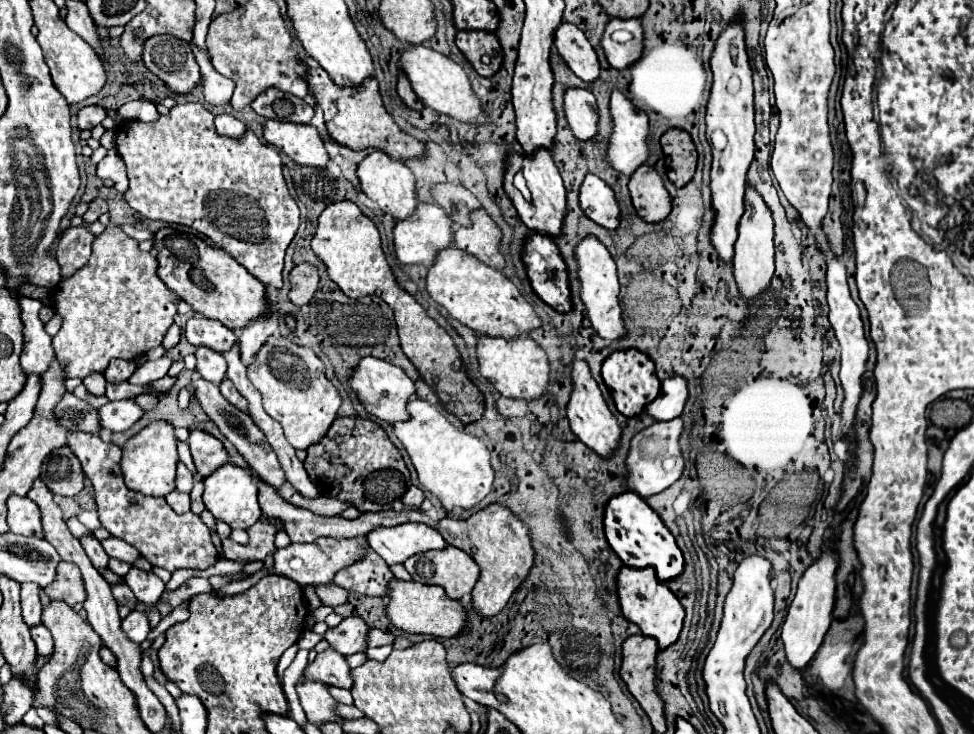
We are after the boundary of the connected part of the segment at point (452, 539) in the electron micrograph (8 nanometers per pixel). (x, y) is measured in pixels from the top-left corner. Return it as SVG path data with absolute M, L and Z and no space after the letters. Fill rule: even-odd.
M491 504L475 512L467 520L443 518L439 520L437 530L441 532L447 544L467 552L481 570L479 580L471 592L475 612L479 612L483 618L491 618L497 612L501 612L507 600L511 598L511 594L515 592L515 588L529 574L529 568L533 564L533 548L525 524L521 524L507 508L499 504Z

